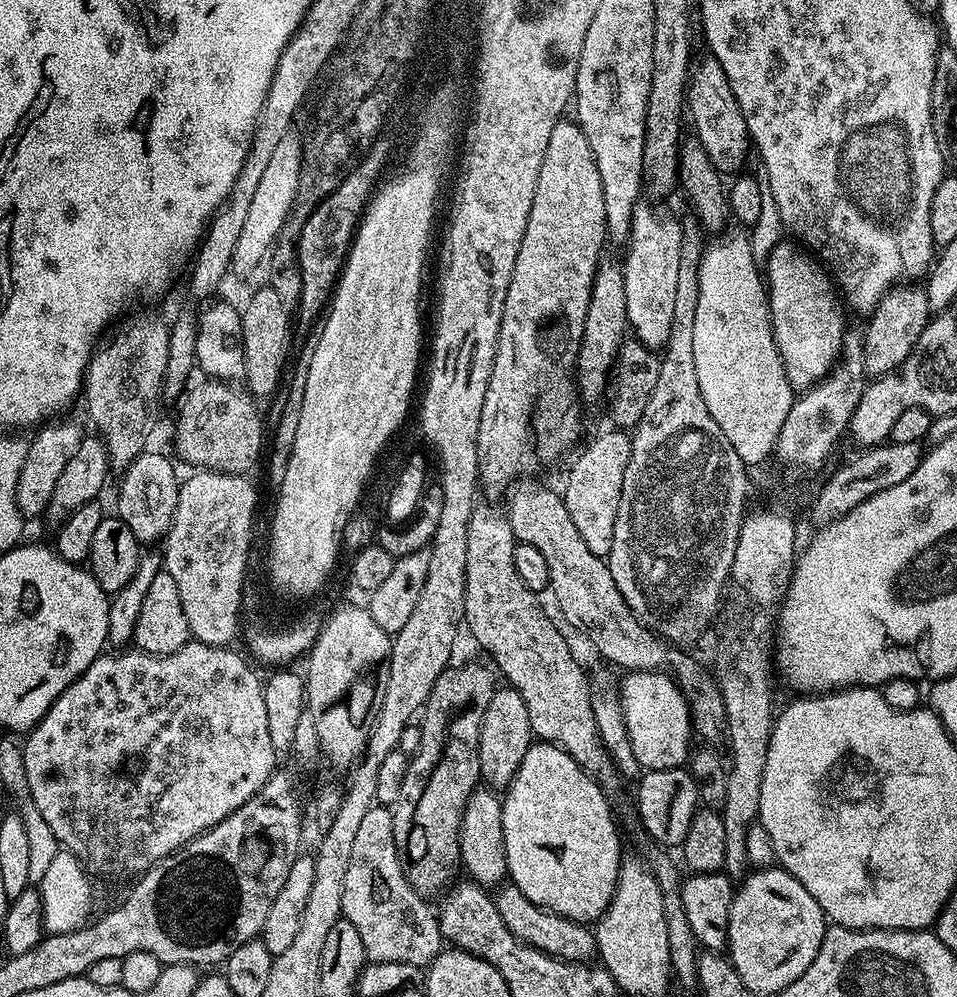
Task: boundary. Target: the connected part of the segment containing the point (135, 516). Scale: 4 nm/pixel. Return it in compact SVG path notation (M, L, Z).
M145 450L139 456L134 458L134 462L130 462L128 467L123 469L120 480L120 489L116 492L116 508L115 515L119 516L122 522L126 522L126 526L130 526L130 531L134 533L134 538L138 538L141 546L152 546L157 542L163 541L167 537L168 531L172 526L174 518L174 510L178 506L178 494L180 493L181 481L176 480L176 468L163 456L160 452L152 452L153 450Z

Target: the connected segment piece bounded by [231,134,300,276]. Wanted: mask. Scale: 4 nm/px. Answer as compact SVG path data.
M294 134L288 135L274 154L270 154L270 163L262 173L258 190L254 190L254 199L250 202L250 210L246 213L246 222L242 226L242 234L238 234L238 242L232 251L231 271L240 276L252 272L265 263L270 249L280 237L280 231L286 227L290 214L287 211L288 202L292 198L293 185L296 184L296 171L299 167L300 144Z

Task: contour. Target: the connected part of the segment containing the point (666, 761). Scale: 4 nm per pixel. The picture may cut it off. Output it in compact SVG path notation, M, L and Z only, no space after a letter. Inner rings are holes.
M629 671L620 685L620 698L624 705L626 730L630 734L630 742L634 746L634 754L641 769L666 770L687 765L690 749L693 747L694 720L690 715L688 699L680 692L675 679L661 671Z

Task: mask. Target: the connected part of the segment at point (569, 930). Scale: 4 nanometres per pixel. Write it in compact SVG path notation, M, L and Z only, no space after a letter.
M508 882L497 887L494 899L498 914L502 914L502 922L506 922L506 926L510 926L510 934L514 934L522 942L556 956L559 960L588 962L597 955L596 933L589 925L579 924L576 920L559 916L557 912L539 908L537 904L530 902L530 898L522 895L515 884Z

